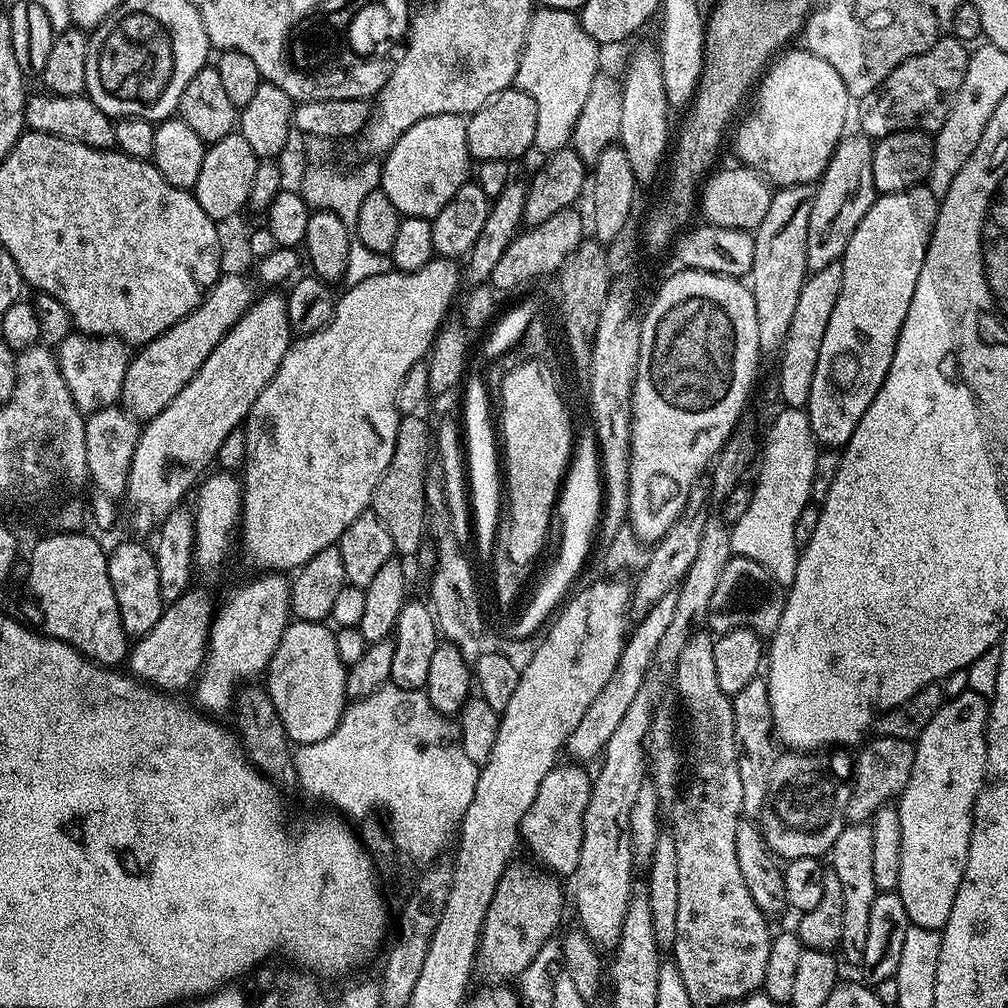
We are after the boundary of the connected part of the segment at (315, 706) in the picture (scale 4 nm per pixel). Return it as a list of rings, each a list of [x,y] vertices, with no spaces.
[[[305,620],[289,623],[288,629],[284,631],[278,642],[278,650],[274,650],[274,658],[268,663],[266,687],[276,707],[278,718],[293,745],[322,742],[322,738],[334,734],[350,700],[346,690],[347,677],[347,667],[342,662],[342,658],[338,658],[336,633],[327,623],[306,622]]]

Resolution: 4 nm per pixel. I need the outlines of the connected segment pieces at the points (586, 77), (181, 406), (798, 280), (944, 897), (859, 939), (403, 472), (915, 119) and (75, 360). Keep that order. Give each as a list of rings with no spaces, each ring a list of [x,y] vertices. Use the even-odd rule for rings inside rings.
[[[545,7],[533,11],[532,21],[526,30],[526,42],[520,51],[515,87],[530,94],[530,98],[534,98],[534,106],[538,106],[538,130],[534,134],[537,153],[557,152],[571,145],[578,114],[582,114],[582,105],[590,94],[590,86],[594,86],[594,78],[602,70],[600,52],[601,45],[596,44],[586,30],[582,30],[582,22],[575,11]]]
[[[268,290],[264,297],[257,299],[245,312],[242,318],[235,326],[228,329],[228,332],[222,338],[222,342],[218,342],[218,346],[214,346],[214,350],[210,354],[210,358],[206,358],[206,362],[202,362],[202,366],[198,370],[198,374],[194,378],[190,378],[188,385],[181,390],[178,398],[174,398],[174,402],[170,402],[170,406],[166,406],[166,410],[162,410],[162,414],[158,414],[153,420],[147,421],[143,425],[140,437],[138,438],[138,446],[134,450],[134,458],[132,465],[128,471],[128,487],[126,489],[126,501],[128,500],[128,524],[136,532],[148,532],[159,529],[160,523],[171,514],[173,510],[181,507],[184,495],[191,493],[197,487],[198,481],[202,474],[209,471],[208,463],[211,465],[218,454],[218,446],[222,446],[226,434],[230,434],[234,429],[241,427],[248,419],[248,412],[254,406],[254,402],[258,398],[258,394],[262,394],[262,390],[270,382],[270,378],[274,378],[274,374],[278,370],[278,366],[282,362],[282,358],[286,358],[286,350],[292,345],[294,333],[290,322],[288,321],[288,298],[287,295],[278,293],[276,290]]]
[[[810,184],[777,187],[766,218],[754,229],[754,266],[747,274],[746,283],[752,289],[754,314],[758,314],[758,346],[765,357],[775,357],[783,348],[786,330],[790,330],[798,306],[798,294],[802,294],[802,286],[810,275],[806,266],[806,230],[810,226],[813,195]]]
[[[963,690],[956,697],[945,699],[944,705],[934,714],[930,726],[922,730],[922,734],[914,741],[916,753],[914,754],[914,770],[910,774],[910,782],[906,782],[903,792],[898,797],[900,821],[902,822],[902,858],[900,859],[900,887],[898,889],[902,898],[902,906],[906,906],[906,914],[911,923],[923,928],[943,929],[946,918],[950,918],[950,906],[954,906],[954,894],[958,894],[958,886],[962,882],[962,874],[966,870],[968,851],[970,850],[970,834],[972,833],[972,808],[980,793],[980,788],[986,779],[986,765],[988,762],[988,710],[989,701],[979,696],[977,692]]]
[[[848,824],[838,834],[830,853],[830,867],[838,874],[846,907],[842,909],[842,938],[839,955],[856,966],[863,965],[866,954],[866,933],[870,923],[870,902],[874,902],[877,889],[874,886],[873,865],[874,838],[868,824]]]
[[[417,414],[401,419],[394,442],[394,458],[390,458],[390,466],[386,466],[386,474],[382,474],[382,482],[378,482],[370,505],[371,511],[383,522],[386,530],[390,530],[390,542],[394,542],[396,552],[401,557],[412,556],[423,546],[424,523],[430,519],[424,491],[430,475],[428,452],[430,456],[434,436],[422,417]]]
[[[946,34],[930,50],[906,58],[870,94],[859,97],[859,131],[869,138],[889,136],[895,132],[935,134],[946,122],[954,98],[966,78],[969,49],[965,41]]]
[[[72,330],[60,344],[55,345],[54,351],[62,378],[66,378],[66,386],[80,412],[97,412],[113,407],[119,401],[130,359],[129,345],[114,336],[88,336]]]

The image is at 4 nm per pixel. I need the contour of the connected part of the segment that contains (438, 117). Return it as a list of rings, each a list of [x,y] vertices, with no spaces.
[[[434,114],[414,122],[398,142],[383,157],[380,170],[380,188],[394,202],[401,217],[437,216],[458,194],[458,190],[469,183],[474,161],[466,146],[465,117],[454,114]]]

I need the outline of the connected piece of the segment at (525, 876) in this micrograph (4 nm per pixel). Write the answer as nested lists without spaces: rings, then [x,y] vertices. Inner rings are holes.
[[[509,863],[508,869],[502,874],[498,886],[494,890],[494,898],[490,898],[490,906],[486,910],[484,925],[480,931],[480,946],[478,949],[478,968],[489,976],[492,982],[508,982],[508,979],[518,978],[534,962],[538,950],[553,939],[556,927],[560,924],[560,915],[564,912],[564,892],[560,889],[561,881],[551,872],[540,866],[531,868],[528,864]]]

